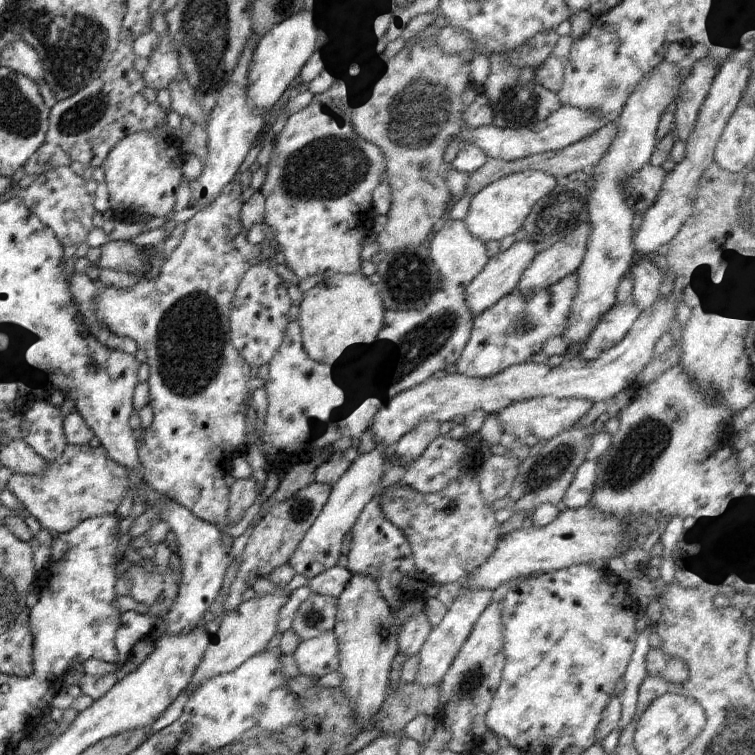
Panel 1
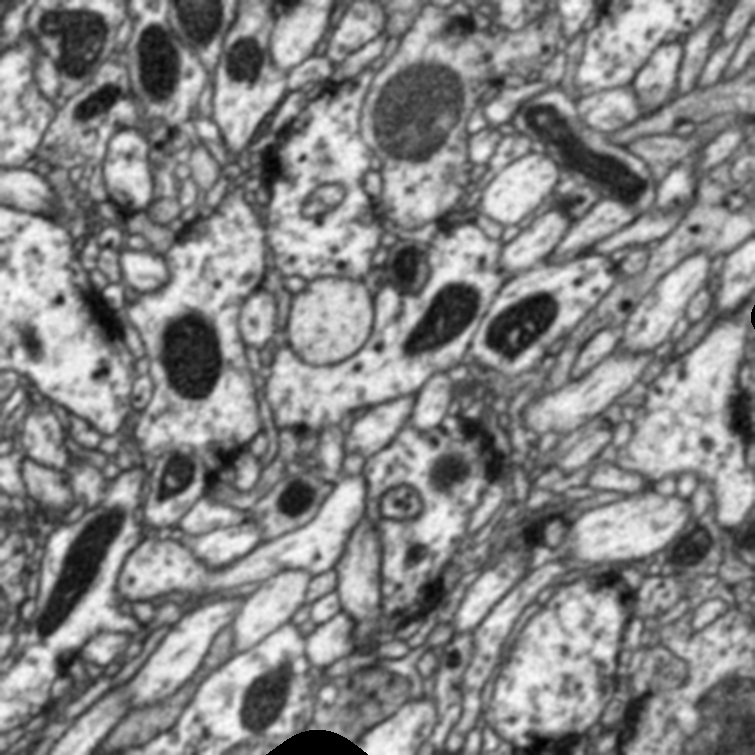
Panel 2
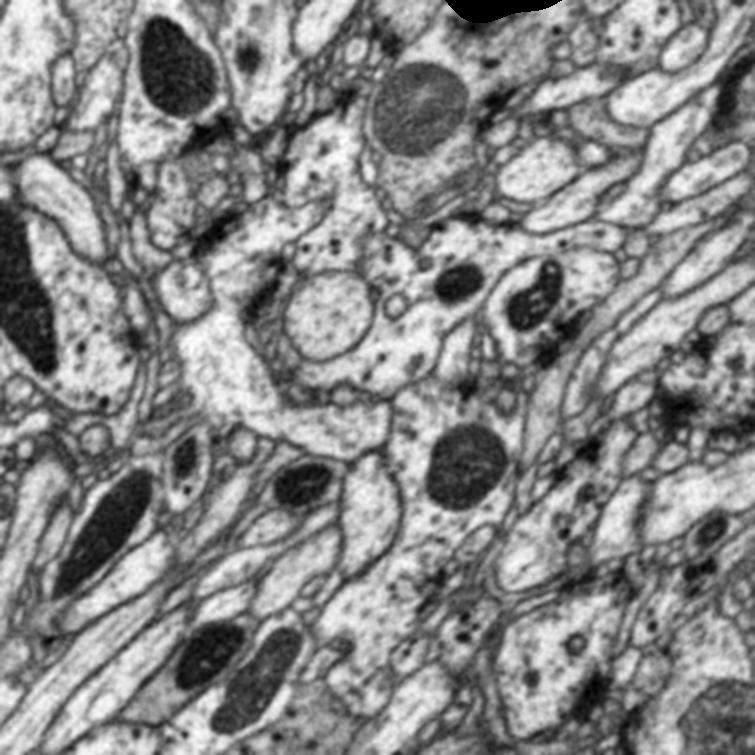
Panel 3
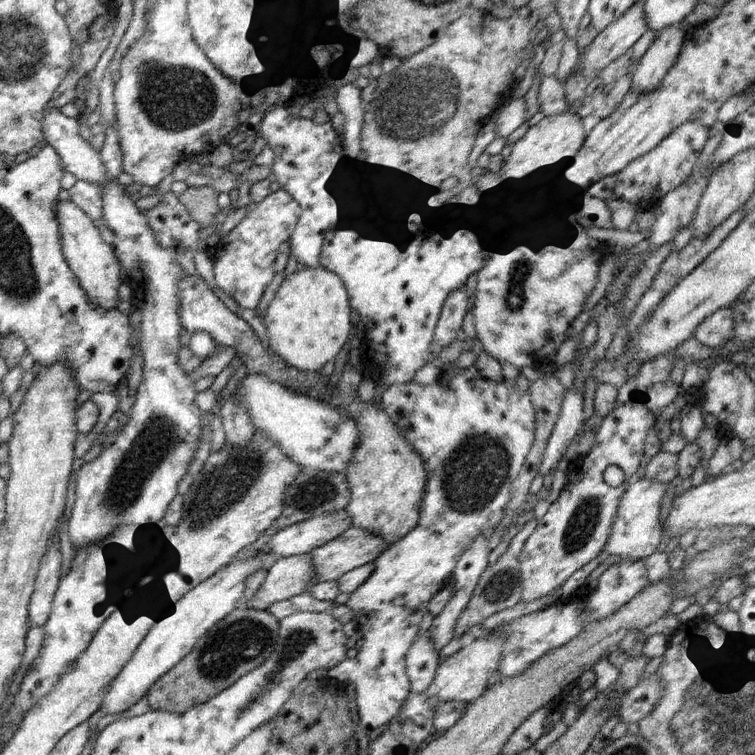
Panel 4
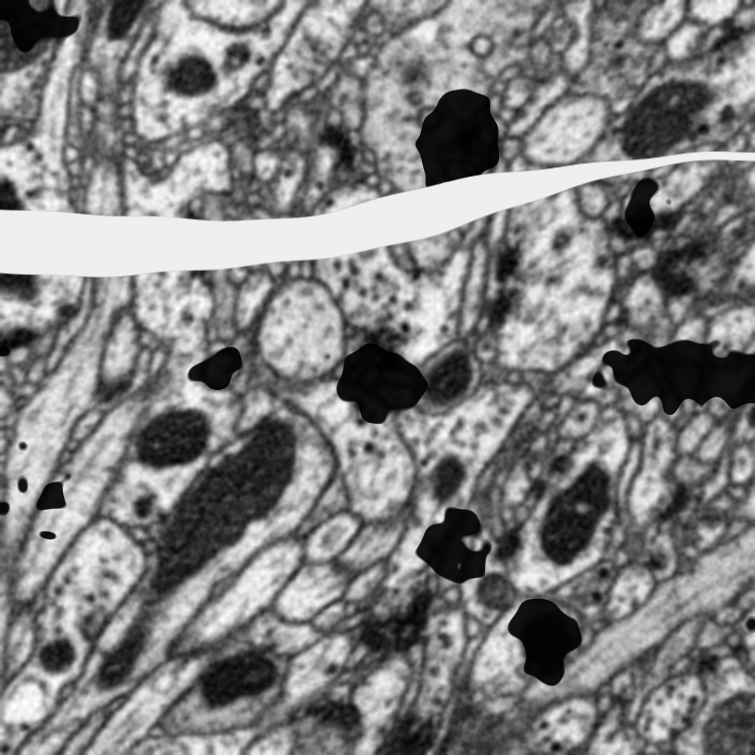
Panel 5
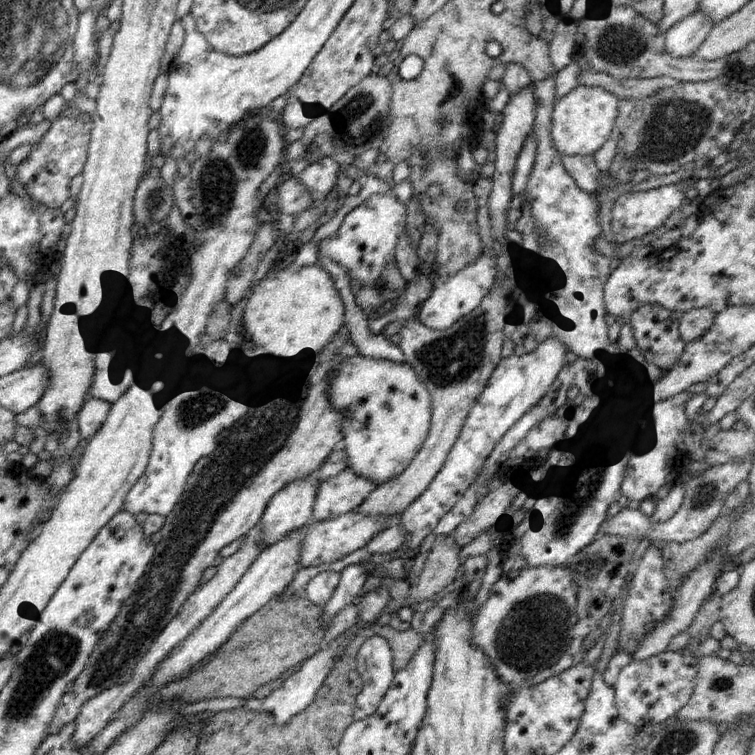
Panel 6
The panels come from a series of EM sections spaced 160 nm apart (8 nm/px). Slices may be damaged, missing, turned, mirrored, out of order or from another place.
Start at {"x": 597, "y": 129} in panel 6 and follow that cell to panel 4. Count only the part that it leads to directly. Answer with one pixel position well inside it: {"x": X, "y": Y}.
{"x": 542, "y": 154}

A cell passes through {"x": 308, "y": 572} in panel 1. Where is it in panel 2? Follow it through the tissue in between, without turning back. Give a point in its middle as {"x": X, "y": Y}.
{"x": 158, "y": 566}

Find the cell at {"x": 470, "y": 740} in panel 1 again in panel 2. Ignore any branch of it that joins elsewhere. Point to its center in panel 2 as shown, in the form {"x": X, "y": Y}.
{"x": 489, "y": 636}

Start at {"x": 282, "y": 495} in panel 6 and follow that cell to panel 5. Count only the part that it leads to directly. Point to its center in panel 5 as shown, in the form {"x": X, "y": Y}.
{"x": 267, "y": 574}

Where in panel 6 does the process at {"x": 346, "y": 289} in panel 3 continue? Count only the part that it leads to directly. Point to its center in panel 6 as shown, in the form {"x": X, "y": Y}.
{"x": 295, "y": 313}

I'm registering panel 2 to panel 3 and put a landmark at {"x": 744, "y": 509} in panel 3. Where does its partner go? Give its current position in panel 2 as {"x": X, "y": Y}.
{"x": 734, "y": 524}

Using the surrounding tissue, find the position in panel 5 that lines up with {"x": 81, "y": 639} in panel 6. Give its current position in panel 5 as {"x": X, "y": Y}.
{"x": 81, "y": 642}

